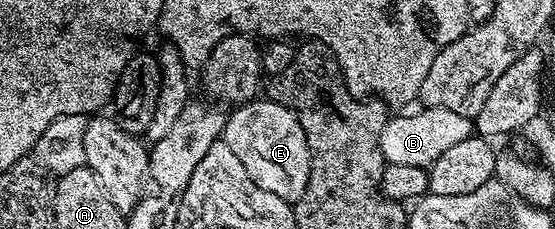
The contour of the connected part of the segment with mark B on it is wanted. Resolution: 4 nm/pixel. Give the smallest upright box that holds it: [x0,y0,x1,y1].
[381,107,473,169]

